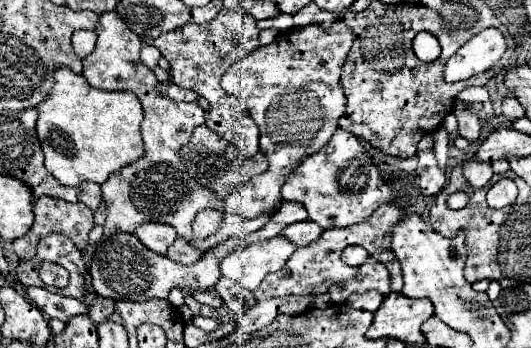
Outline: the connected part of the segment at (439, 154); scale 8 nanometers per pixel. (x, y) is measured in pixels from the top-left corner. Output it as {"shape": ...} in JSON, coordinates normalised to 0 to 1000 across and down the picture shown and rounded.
{"shape":[[[821,371],[814,382],[817,394],[817,445],[821,445],[821,463],[825,463],[825,480],[832,491],[840,491],[840,463],[844,463],[844,382],[840,371]]]}

